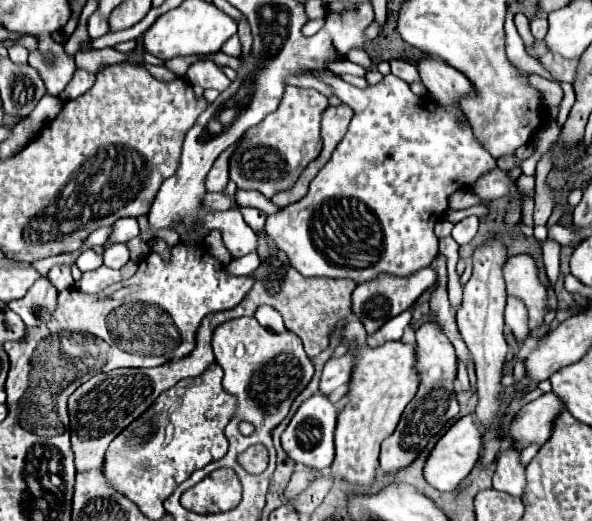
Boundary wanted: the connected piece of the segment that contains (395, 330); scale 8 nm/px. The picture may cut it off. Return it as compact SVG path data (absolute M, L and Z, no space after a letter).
M403 311L401 315L389 319L381 329L377 329L373 335L367 337L367 345L369 347L379 347L387 341L399 341L405 327L411 323L411 311Z

